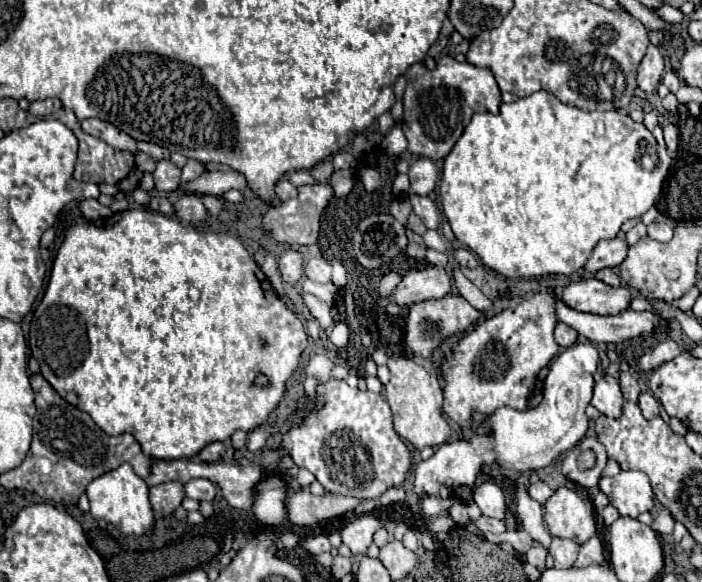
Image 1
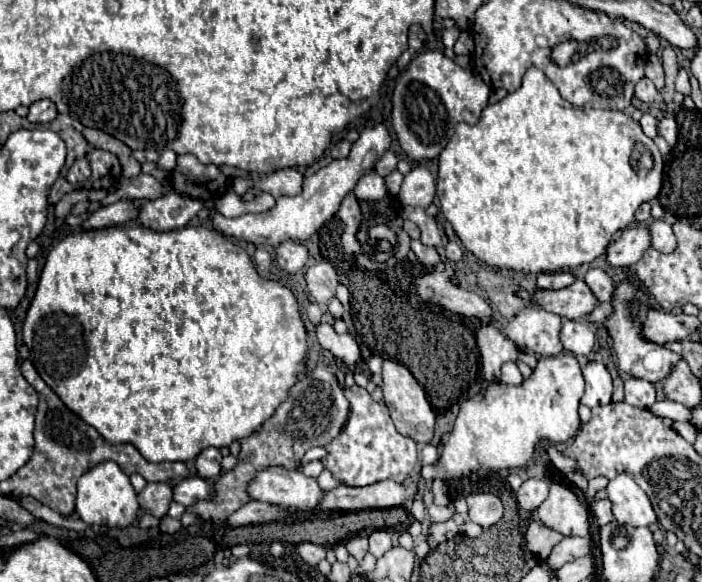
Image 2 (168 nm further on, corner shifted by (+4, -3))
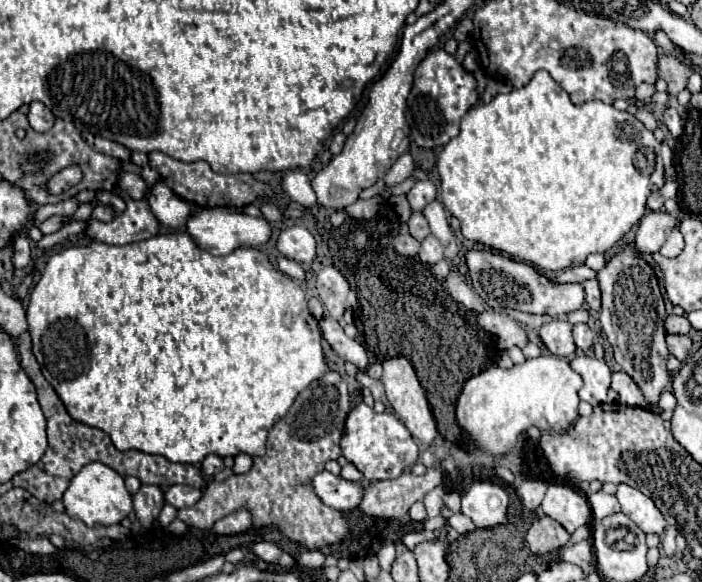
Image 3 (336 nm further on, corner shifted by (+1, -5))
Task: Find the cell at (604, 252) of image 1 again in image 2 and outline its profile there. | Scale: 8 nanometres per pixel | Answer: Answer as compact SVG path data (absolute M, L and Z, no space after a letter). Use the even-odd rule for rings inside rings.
M633 225L627 227L621 233L621 237L607 249L605 257L609 265L629 267L635 265L649 247L651 247L651 233L647 225Z

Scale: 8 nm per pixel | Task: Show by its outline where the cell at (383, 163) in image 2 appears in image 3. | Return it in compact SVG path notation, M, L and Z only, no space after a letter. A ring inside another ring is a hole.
M404 153L396 159L396 163L390 167L390 171L386 173L384 181L386 185L396 185L396 183L402 183L404 179L410 177L410 173L414 171L414 163L412 163L412 157L410 153Z

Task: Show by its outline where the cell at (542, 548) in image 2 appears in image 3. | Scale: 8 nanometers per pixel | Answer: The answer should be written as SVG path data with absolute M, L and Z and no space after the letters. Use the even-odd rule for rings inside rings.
M550 517L536 519L526 535L526 543L530 551L536 555L546 555L560 549L568 543L568 539L570 539L570 533Z

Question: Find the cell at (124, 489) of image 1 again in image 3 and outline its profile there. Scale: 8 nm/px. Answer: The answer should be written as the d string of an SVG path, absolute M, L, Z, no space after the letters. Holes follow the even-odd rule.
M98 461L82 467L82 471L72 479L70 487L66 489L62 503L72 519L80 519L88 527L114 525L132 513L132 495L124 485L124 477Z

